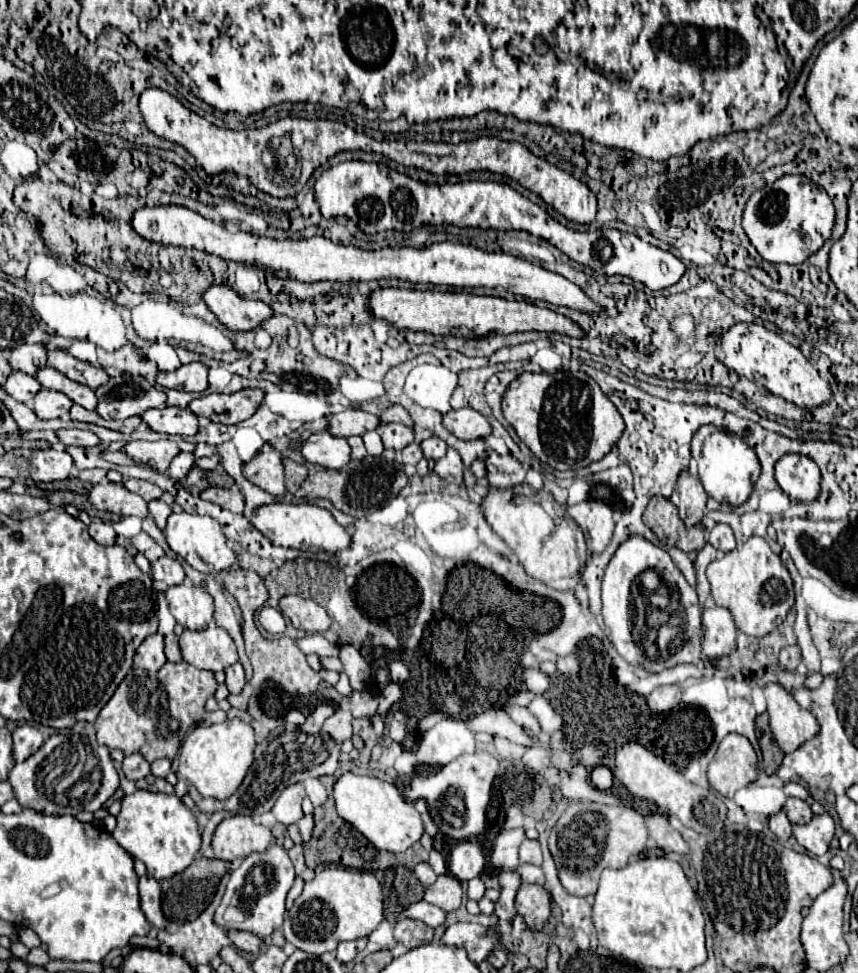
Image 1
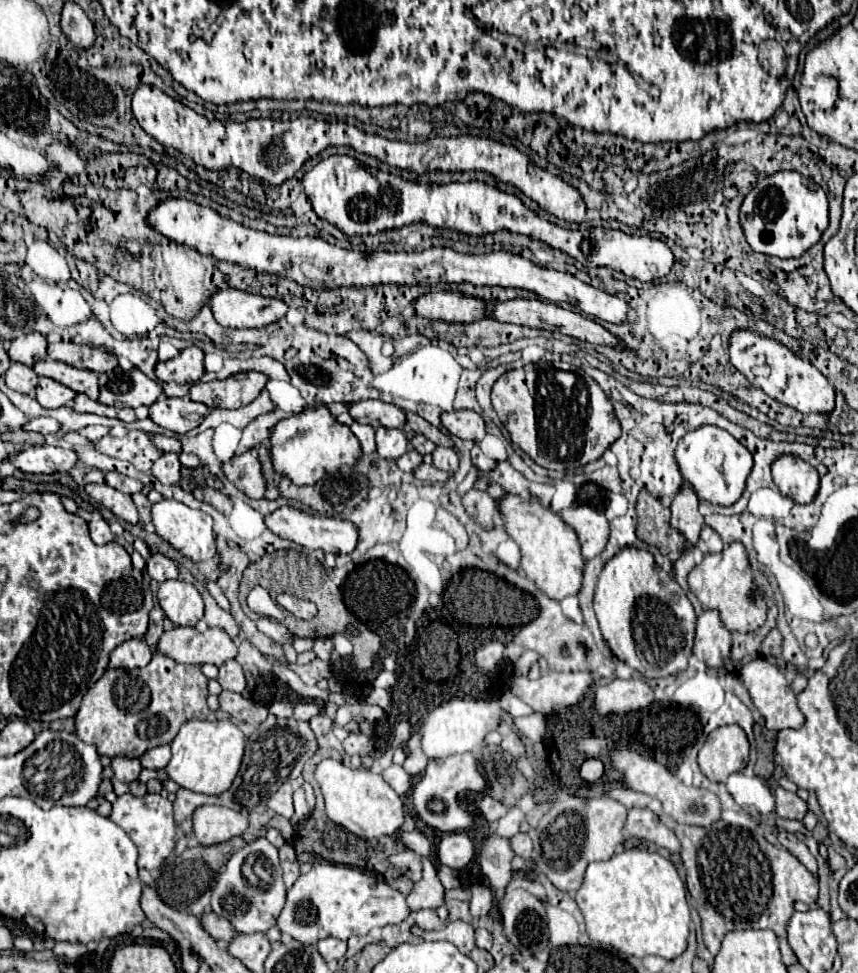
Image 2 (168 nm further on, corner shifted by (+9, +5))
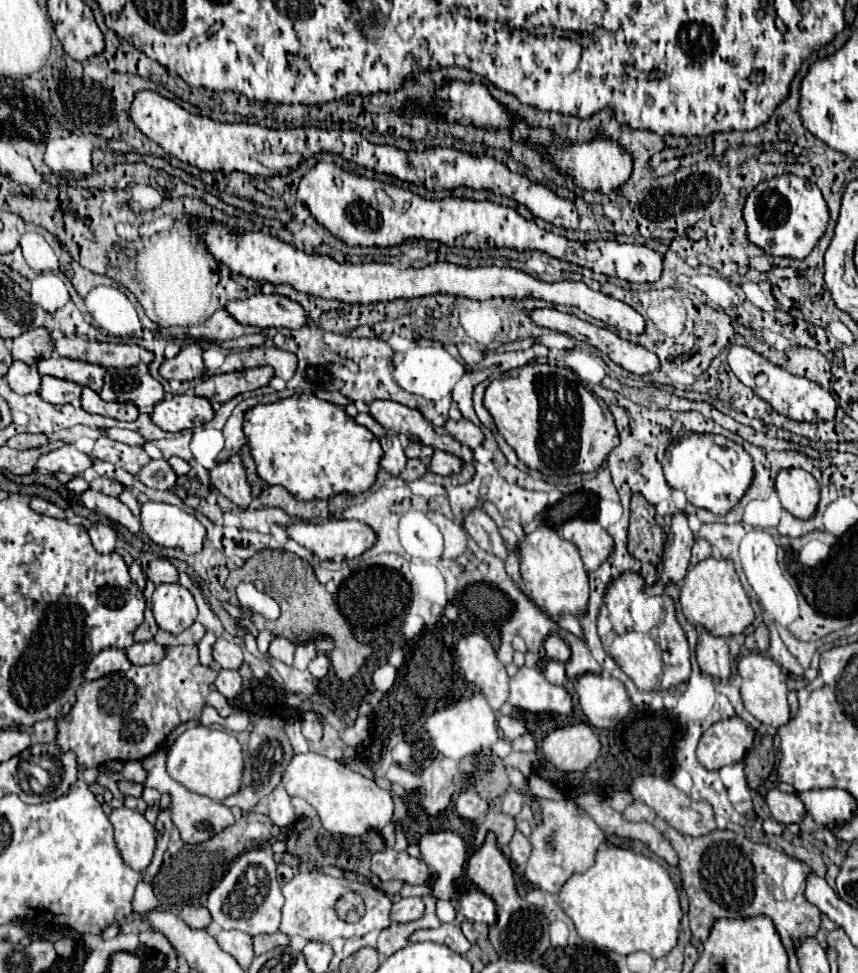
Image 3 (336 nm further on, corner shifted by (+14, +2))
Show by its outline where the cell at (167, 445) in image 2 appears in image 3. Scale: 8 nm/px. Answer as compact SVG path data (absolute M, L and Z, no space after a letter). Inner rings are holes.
M110 427L110 429L104 429L104 433L108 437L112 437L114 441L120 441L120 443L126 443L126 445L142 445L144 443L144 437L136 431L128 431L128 429L118 429L118 427Z

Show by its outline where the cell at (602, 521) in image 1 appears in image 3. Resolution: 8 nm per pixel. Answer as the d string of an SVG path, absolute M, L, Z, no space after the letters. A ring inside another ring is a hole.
M572 519L562 525L562 537L572 541L588 571L598 569L614 551L614 541L596 521Z

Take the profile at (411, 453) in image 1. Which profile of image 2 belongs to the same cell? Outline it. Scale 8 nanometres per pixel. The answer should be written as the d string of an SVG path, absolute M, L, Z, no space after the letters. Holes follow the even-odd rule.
M409 444L409 450L401 456L401 458L397 458L397 466L403 470L403 472L413 472L419 464L421 464L421 454L417 452L417 450L413 450L413 446Z

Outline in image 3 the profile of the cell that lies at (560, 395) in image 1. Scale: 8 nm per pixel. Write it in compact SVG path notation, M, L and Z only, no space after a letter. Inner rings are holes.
M538 363L512 369L488 385L484 405L518 459L546 477L596 471L620 443L606 403L588 391L570 369Z

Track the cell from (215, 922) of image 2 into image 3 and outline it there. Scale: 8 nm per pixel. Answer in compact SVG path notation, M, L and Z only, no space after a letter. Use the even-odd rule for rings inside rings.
M186 905L186 907L180 909L178 917L180 917L186 925L190 925L190 927L194 927L194 929L204 929L204 927L212 921L208 909L202 907L202 905Z

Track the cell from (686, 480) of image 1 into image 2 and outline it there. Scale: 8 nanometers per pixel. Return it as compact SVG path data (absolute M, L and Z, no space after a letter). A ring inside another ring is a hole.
M683 482L681 490L671 502L671 526L677 528L689 544L697 542L699 532L703 528L703 516L697 506L699 500L695 490L689 486L689 482Z

